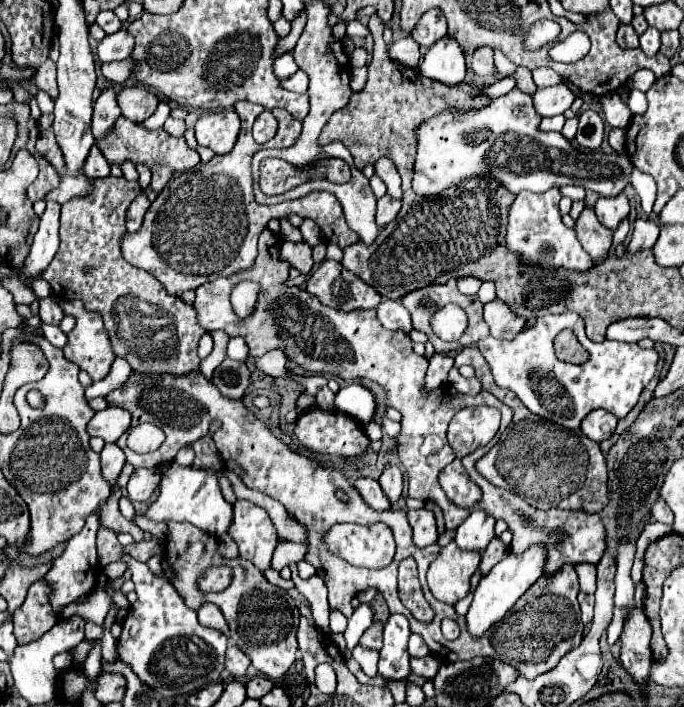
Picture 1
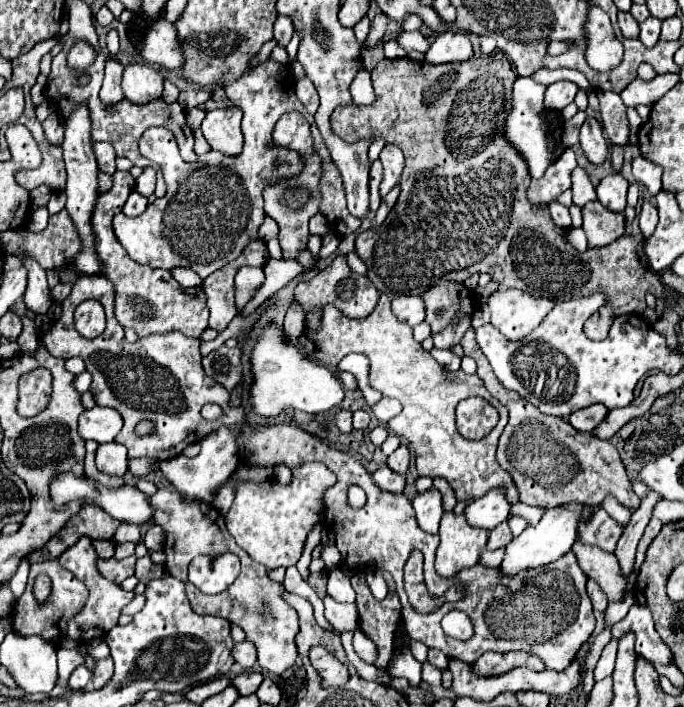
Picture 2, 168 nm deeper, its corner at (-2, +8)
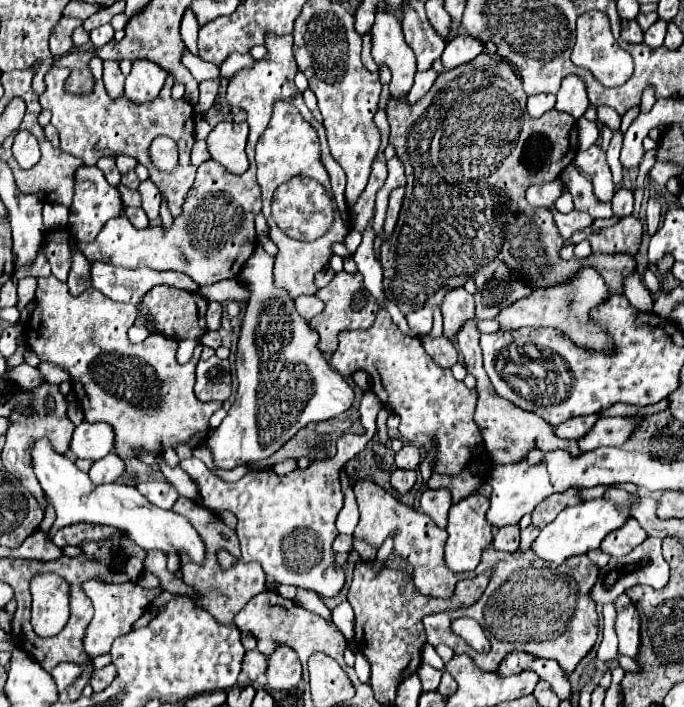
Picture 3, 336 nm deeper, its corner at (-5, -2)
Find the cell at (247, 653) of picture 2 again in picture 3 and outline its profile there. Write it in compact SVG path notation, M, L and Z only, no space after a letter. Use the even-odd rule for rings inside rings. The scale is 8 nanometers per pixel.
M249 650L243 658L243 672L251 678L257 680L267 668L267 656L261 654L259 650Z

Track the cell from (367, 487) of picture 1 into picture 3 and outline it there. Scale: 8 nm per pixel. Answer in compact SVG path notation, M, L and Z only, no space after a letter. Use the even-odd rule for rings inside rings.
M395 470L391 474L391 486L399 494L407 494L415 484L415 472L413 470Z

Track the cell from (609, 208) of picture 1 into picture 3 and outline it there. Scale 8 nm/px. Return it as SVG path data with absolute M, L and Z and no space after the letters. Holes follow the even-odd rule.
M627 188L615 190L611 198L611 206L613 206L615 216L629 216L633 212L633 192Z

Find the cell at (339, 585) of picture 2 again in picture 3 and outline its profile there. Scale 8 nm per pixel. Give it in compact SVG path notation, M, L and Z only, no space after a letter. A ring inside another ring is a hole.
M342 602L332 610L332 621L350 642L354 638L354 611L349 602Z

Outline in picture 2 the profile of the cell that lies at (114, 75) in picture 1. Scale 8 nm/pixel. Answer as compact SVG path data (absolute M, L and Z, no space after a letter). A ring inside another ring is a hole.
M164 18L150 26L150 32L146 34L140 56L148 64L166 66L170 70L182 68L182 60L186 60L182 56L182 48L178 48L176 28Z

